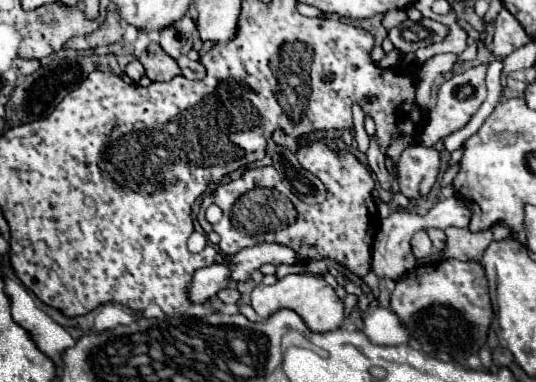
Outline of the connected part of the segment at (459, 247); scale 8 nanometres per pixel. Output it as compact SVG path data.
M449 227L445 229L447 235L447 247L443 251L443 257L459 259L459 261L479 261L481 251L493 241L493 239L507 239L511 237L511 231L505 227L493 227L487 231L471 233L469 229L457 229Z

